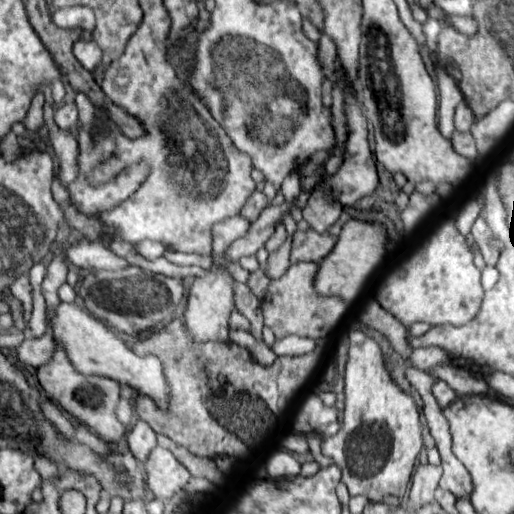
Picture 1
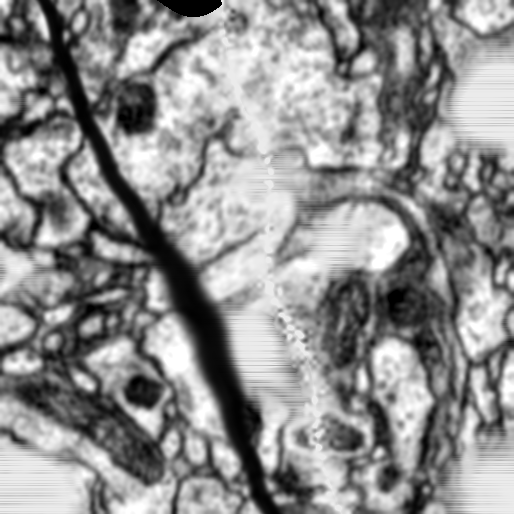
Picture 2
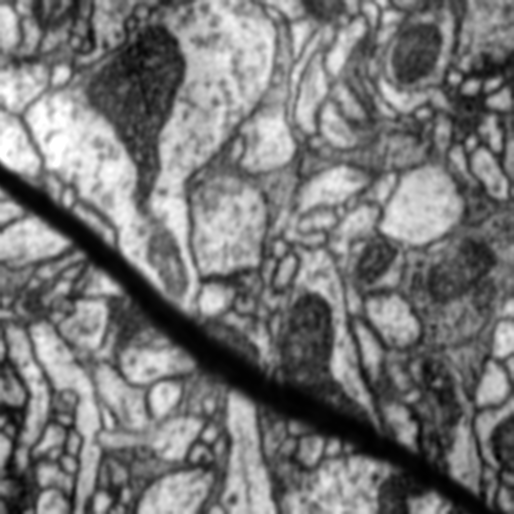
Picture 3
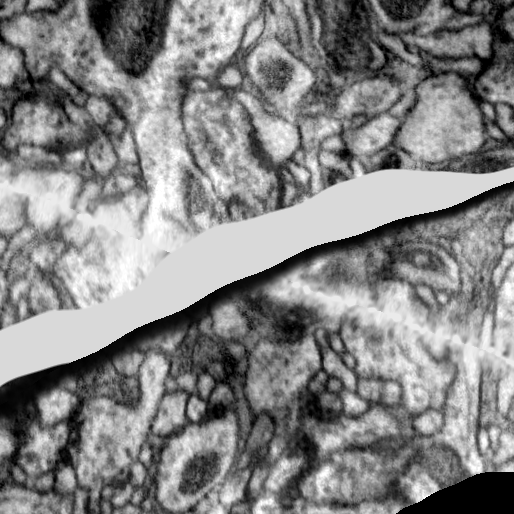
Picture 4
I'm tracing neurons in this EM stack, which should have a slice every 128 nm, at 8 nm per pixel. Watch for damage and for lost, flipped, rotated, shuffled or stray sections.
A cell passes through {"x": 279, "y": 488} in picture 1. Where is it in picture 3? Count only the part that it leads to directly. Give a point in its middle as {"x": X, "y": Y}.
{"x": 401, "y": 499}

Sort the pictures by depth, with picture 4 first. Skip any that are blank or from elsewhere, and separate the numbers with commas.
4, 3, 2, 1

